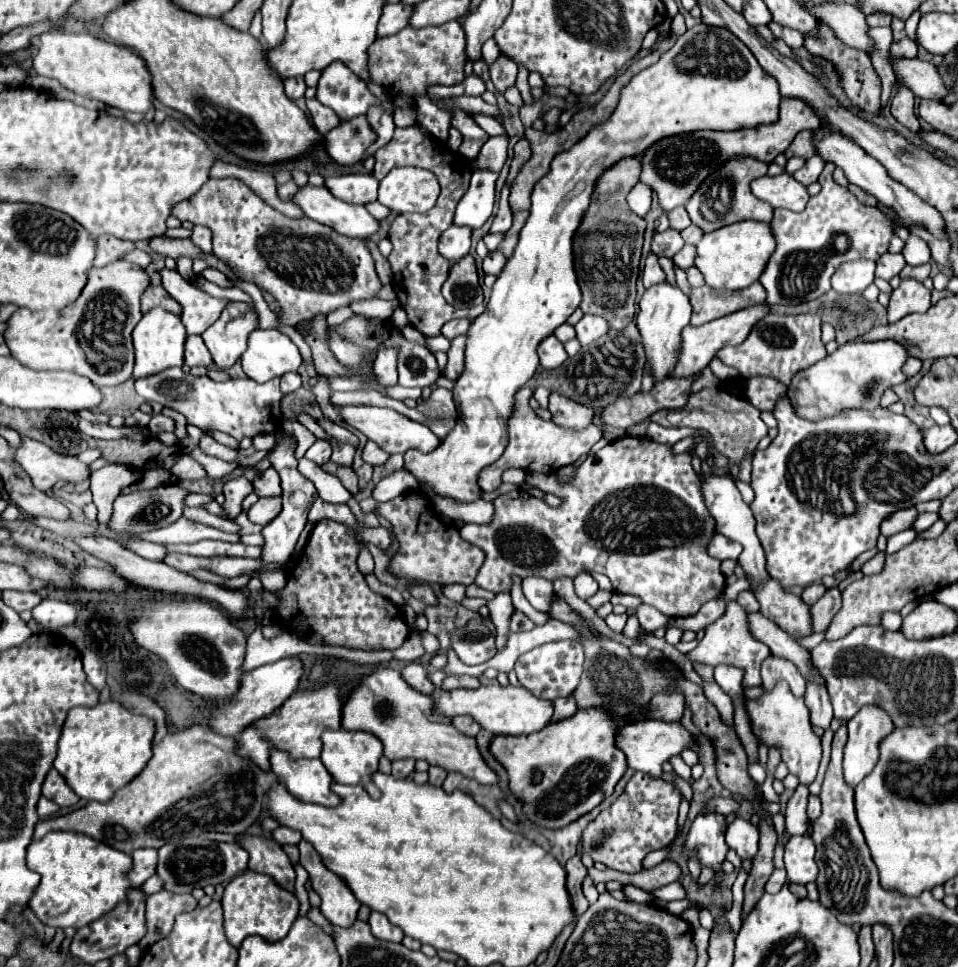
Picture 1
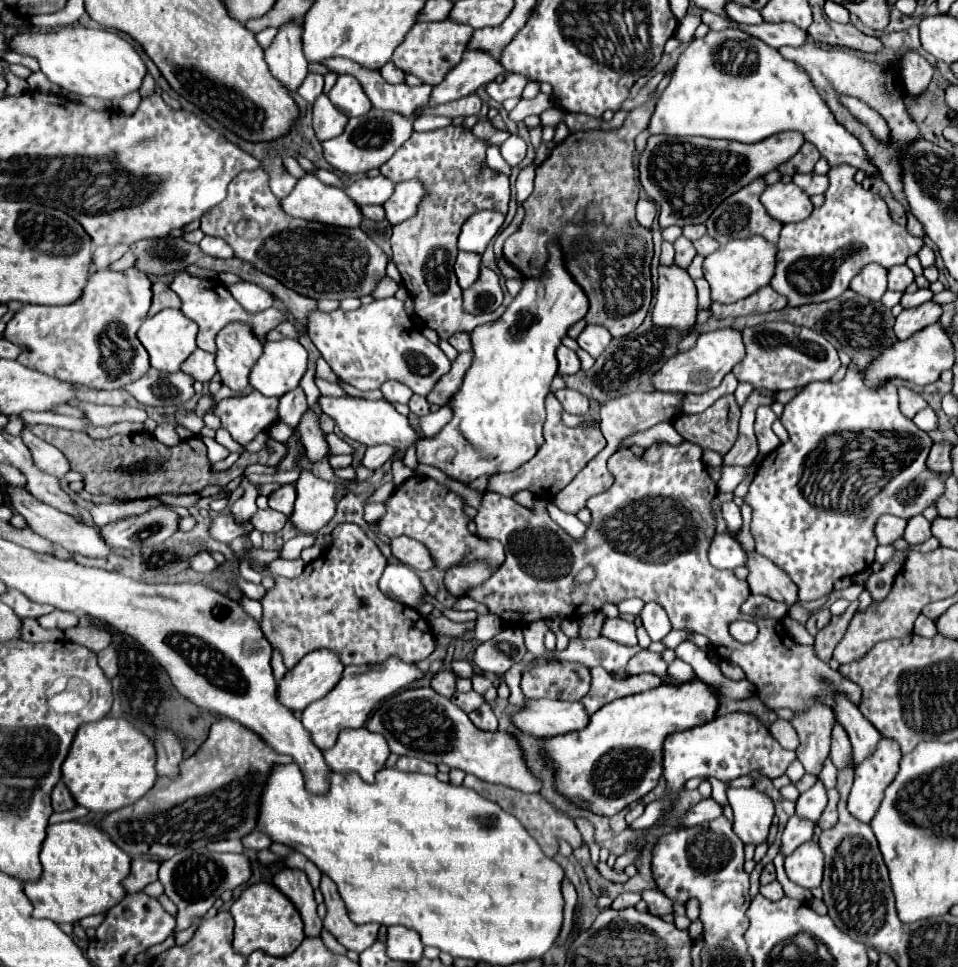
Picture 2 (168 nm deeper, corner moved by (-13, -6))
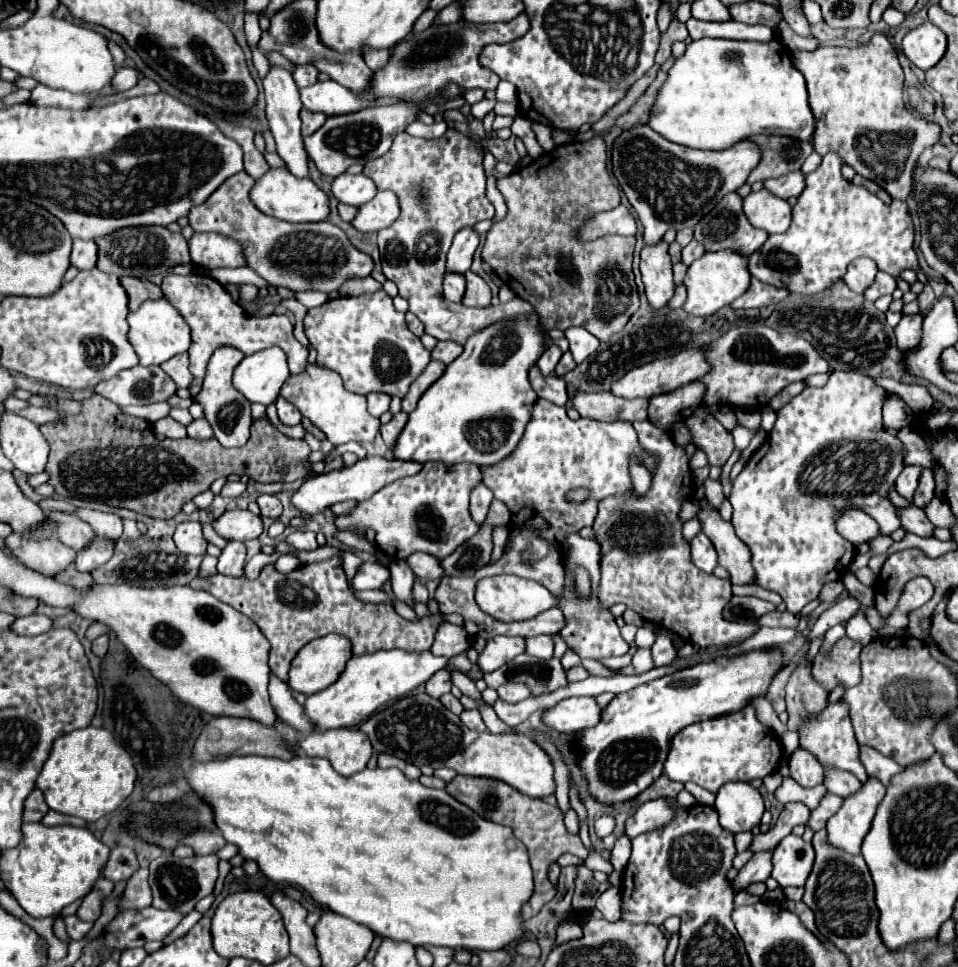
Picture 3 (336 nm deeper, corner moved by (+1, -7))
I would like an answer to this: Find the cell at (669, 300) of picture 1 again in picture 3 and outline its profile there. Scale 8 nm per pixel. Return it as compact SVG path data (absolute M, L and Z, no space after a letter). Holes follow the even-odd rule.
M660 239L654 245L644 245L640 253L640 273L646 287L646 297L652 307L664 307L674 295L672 261L668 255L668 243Z

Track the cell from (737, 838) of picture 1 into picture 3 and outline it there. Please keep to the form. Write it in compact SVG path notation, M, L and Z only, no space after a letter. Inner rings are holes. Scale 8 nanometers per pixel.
M742 781L724 783L716 793L714 809L720 815L720 825L732 833L750 831L760 823L764 813L764 799L758 789Z

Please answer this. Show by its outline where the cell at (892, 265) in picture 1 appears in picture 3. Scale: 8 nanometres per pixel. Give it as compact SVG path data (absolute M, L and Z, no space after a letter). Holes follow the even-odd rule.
M878 271L876 281L864 291L864 297L866 297L868 301L876 301L876 299L882 297L882 295L892 295L894 289L896 289L896 279L894 279L892 275L886 275L886 273Z

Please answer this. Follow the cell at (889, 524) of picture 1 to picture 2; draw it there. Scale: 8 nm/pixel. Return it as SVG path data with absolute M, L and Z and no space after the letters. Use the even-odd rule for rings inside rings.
M882 516L876 522L876 536L880 544L892 544L904 536L908 520L898 518L898 516Z

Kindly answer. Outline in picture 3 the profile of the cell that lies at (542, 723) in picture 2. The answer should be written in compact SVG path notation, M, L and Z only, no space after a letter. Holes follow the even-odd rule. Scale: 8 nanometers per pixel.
M570 697L544 711L542 719L556 731L584 731L600 721L600 713L602 707L594 697Z

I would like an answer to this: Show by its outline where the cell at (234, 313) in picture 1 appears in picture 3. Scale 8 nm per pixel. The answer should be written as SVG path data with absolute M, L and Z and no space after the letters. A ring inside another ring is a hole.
M222 347L218 349L208 363L208 371L202 383L200 393L194 397L196 403L202 405L204 417L210 423L214 437L224 445L224 447L242 447L248 437L250 437L250 425L252 425L252 415L250 415L250 401L232 385L232 371L240 363L244 355L240 351L234 351L232 347Z

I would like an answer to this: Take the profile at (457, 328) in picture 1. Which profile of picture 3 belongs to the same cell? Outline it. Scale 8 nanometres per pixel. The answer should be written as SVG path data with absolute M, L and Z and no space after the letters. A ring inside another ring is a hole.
M438 341L438 345L432 349L432 359L434 361L442 361L442 363L452 363L458 355L462 353L462 345L450 343L450 341Z

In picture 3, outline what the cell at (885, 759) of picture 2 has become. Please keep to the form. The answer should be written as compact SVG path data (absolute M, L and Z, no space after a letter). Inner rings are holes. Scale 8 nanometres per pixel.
M870 777L858 795L844 799L838 815L830 817L826 823L828 843L850 855L860 855L860 845L870 831L872 819L876 815L878 803L884 799L886 787L878 779Z

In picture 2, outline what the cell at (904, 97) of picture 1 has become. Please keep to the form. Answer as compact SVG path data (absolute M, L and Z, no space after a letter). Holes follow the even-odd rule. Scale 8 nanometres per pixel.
M908 52L902 56L902 88L906 92L906 100L914 100L918 96L922 96L928 86L930 80L934 76L934 66L920 54L916 52Z

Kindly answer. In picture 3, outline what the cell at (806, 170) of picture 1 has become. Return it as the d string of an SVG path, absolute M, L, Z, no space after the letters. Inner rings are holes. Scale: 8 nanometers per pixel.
M798 171L798 173L782 175L778 179L768 179L768 181L764 181L764 187L780 199L798 197L804 189L804 175L802 175L802 171Z

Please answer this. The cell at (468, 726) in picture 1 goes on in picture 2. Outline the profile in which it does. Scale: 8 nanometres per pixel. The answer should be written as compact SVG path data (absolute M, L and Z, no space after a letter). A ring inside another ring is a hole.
M482 704L478 710L470 712L468 718L470 718L470 720L474 722L474 726L480 728L480 730L496 730L496 728L498 728L498 720L496 720L496 716L492 714L492 710L490 710L488 704Z

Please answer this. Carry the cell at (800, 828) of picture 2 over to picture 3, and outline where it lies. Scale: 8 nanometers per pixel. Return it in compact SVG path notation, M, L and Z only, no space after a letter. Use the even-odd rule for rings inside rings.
M764 851L762 855L750 857L750 861L730 881L730 887L734 893L738 893L738 891L744 891L752 883L766 881L768 877L770 877L770 851Z

